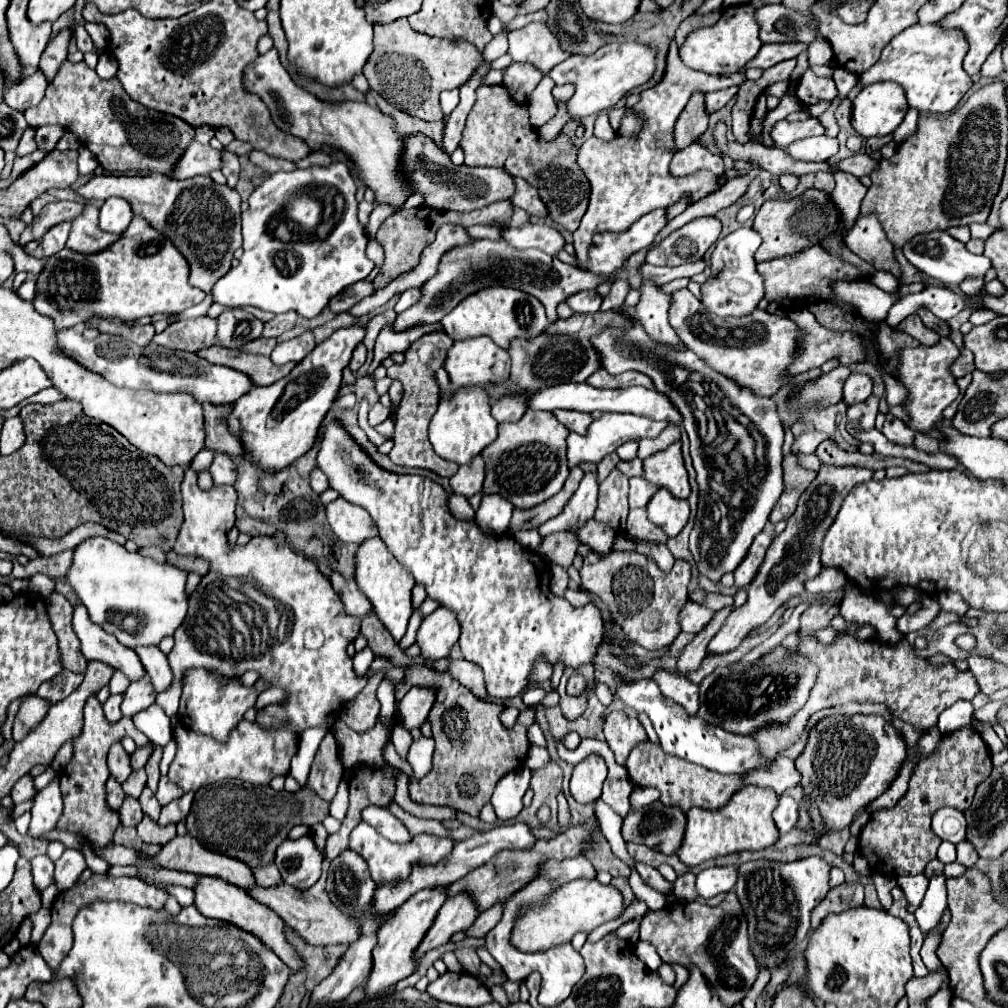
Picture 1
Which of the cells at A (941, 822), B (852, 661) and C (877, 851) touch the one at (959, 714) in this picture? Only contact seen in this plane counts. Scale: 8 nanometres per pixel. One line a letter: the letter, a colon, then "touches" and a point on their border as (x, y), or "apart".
A: apart
B: touches (950, 705)
C: touches (960, 727)

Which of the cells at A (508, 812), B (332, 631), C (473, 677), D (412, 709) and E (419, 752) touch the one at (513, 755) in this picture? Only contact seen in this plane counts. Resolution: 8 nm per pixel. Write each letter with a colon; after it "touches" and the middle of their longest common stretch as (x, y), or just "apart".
A: touches (502, 776)
B: touches (403, 679)
C: touches (466, 686)
D: touches (421, 687)
E: touches (432, 760)

